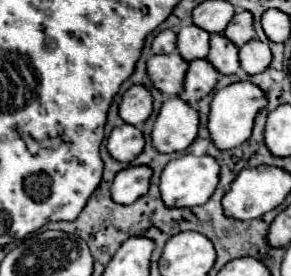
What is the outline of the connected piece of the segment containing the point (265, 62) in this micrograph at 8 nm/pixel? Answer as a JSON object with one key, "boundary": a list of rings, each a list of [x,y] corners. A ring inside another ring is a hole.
{"boundary":[[[260,39],[248,41],[246,45],[240,47],[240,65],[250,75],[262,73],[264,69],[268,69],[270,61],[272,61],[272,51],[270,51],[268,43],[264,43]]]}

